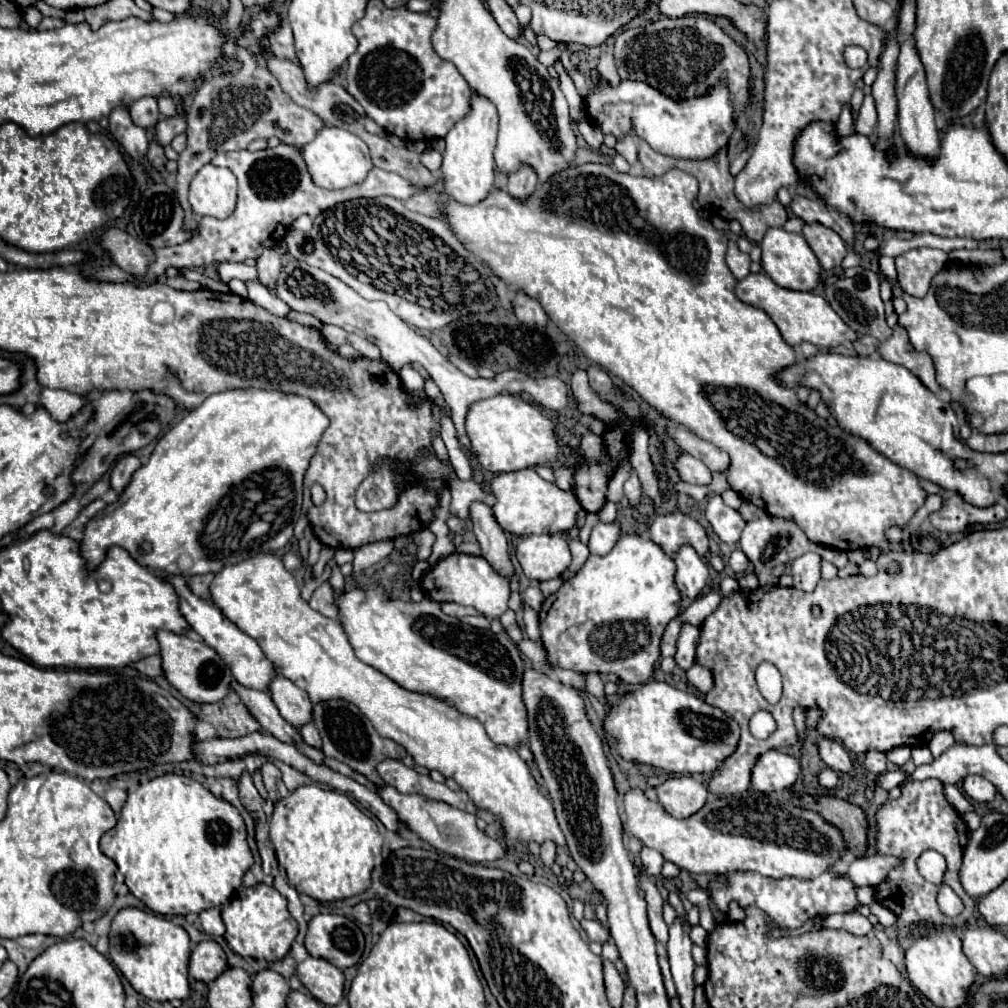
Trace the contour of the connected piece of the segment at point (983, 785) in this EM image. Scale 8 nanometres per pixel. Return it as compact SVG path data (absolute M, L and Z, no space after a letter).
M968 775L964 779L964 791L976 803L990 803L996 797L996 787L980 775Z

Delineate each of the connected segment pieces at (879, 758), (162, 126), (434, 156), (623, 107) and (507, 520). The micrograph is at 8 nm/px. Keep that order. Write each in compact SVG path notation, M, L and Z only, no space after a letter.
M868 751L866 753L866 757L864 757L864 767L870 771L870 773L876 773L876 775L880 775L880 773L884 773L886 771L886 755L884 753L880 753L880 751Z
M186 99L184 101L174 101L174 105L178 107L178 113L174 117L166 117L164 121L160 121L156 125L158 133L156 133L156 141L160 145L168 145L178 133L186 131Z
M436 149L424 151L420 159L422 159L422 165L424 165L426 169L430 169L432 173L436 173L436 171L440 169L440 165L442 165L442 155L440 155Z
M596 69L590 71L590 77L594 83L592 93L584 99L584 109L586 117L604 135L612 133L616 139L622 139L622 135L634 129L654 151L676 159L714 157L720 149L726 149L732 143L734 135L738 135L738 145L742 145L744 149L752 145L752 137L748 133L742 133L738 123L734 121L734 107L724 73L720 81L712 89L708 89L708 93L704 93L704 97L692 97L688 101L672 101L672 97L664 97L660 89L644 85L642 81L618 81L616 85L612 85Z
M534 469L500 473L490 483L490 489L496 495L496 505L492 507L496 521L504 531L510 531L514 535L570 531L576 527L578 513L582 511L582 505L576 501L574 491L564 491L558 485L544 481Z

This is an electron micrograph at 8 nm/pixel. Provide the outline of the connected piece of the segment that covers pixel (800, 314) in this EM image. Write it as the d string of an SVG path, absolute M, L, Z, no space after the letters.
M750 273L736 285L736 297L752 307L758 307L770 315L770 319L780 329L784 341L788 345L798 345L802 341L808 341L820 349L832 349L844 343L852 343L862 333L856 333L852 327L844 325L840 315L828 305L828 301L812 291L792 291L776 285L766 273Z

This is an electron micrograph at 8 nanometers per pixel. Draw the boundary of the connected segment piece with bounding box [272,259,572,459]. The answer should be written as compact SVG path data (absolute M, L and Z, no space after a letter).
M296 259L290 261L280 271L280 277L278 277L276 287L272 289L272 293L276 297L280 297L284 303L288 303L290 309L294 309L298 313L310 313L316 319L320 319L322 323L338 325L348 333L360 335L360 337L376 343L380 347L380 351L382 351L382 359L394 371L400 371L400 367L406 365L406 363L418 361L430 373L430 377L434 379L434 383L442 391L444 401L452 409L452 421L454 421L454 427L456 427L456 435L458 435L458 441L460 441L462 449L466 451L468 459L476 459L476 455L472 451L472 445L468 441L468 435L466 435L466 425L464 425L468 409L470 409L472 403L494 397L494 395L502 395L502 393L508 393L508 395L528 393L528 395L534 397L536 403L540 403L542 407L552 409L552 411L560 411L568 403L572 403L572 393L570 393L568 385L558 377L538 377L536 379L536 377L530 377L526 373L520 373L518 369L498 371L494 375L494 379L484 379L484 377L472 379L472 377L464 375L426 337L418 335L408 323L404 323L384 301L366 301L352 287L342 283L340 279L336 279L330 273L326 273L326 271L322 271L318 267L312 267L312 265L304 263L304 261L296 261Z

